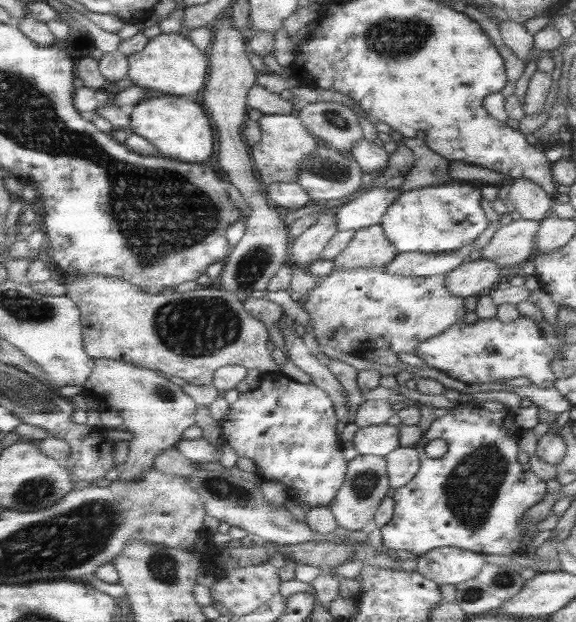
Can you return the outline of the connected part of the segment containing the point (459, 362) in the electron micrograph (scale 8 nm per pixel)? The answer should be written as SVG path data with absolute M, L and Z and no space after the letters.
M524 316L506 324L496 324L494 319L479 319L473 325L460 321L440 335L421 343L414 354L424 359L430 367L446 373L448 377L470 385L526 377L538 387L550 388L557 380L550 364L552 358L559 354L559 348L548 345L538 325Z

